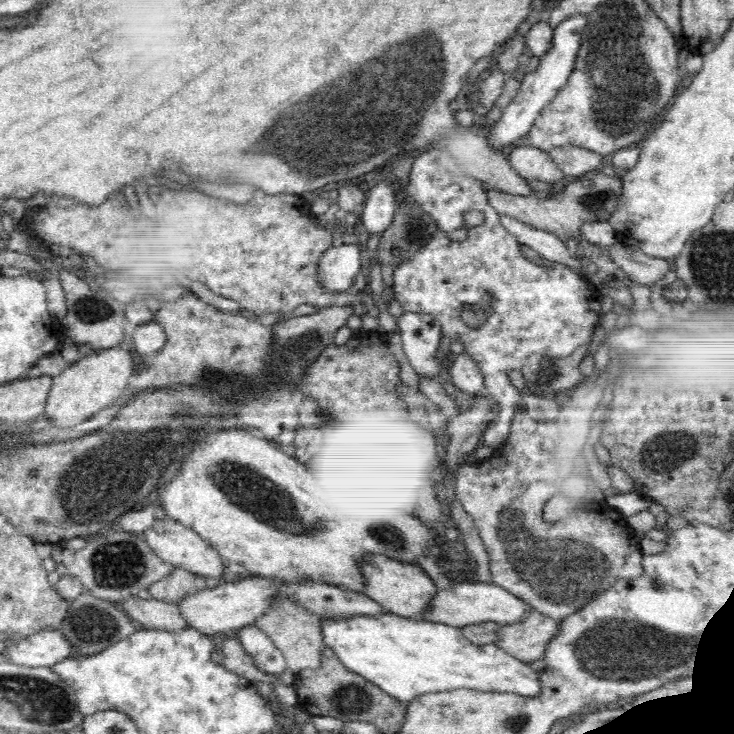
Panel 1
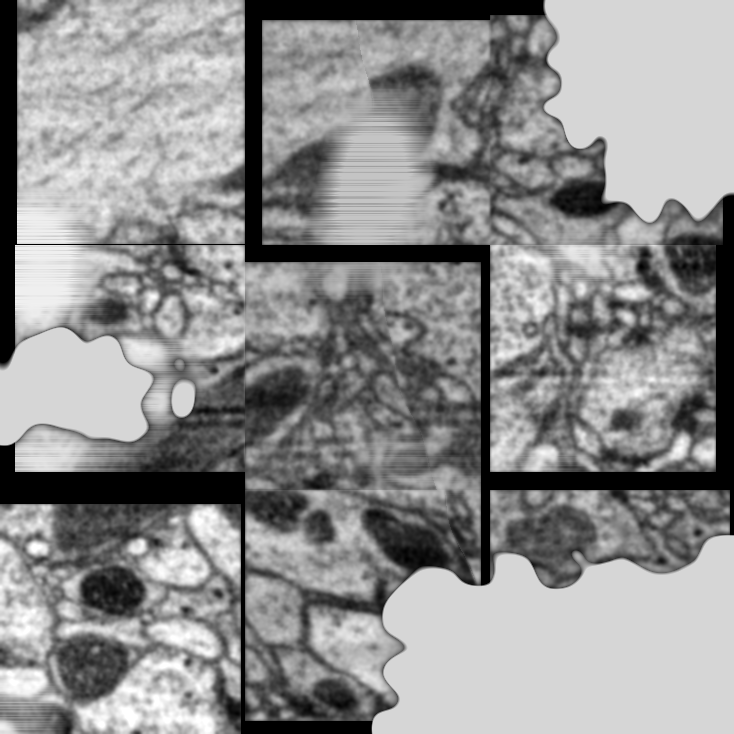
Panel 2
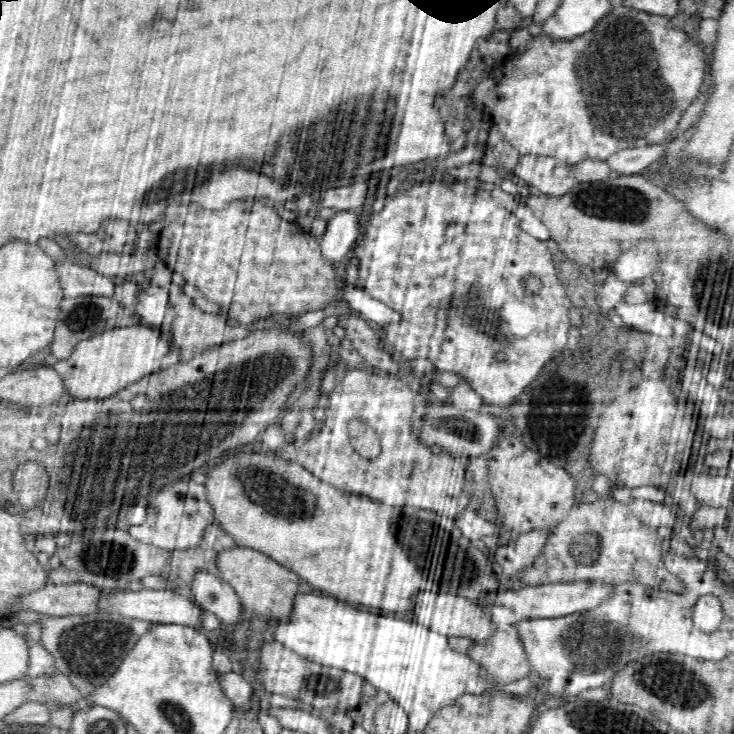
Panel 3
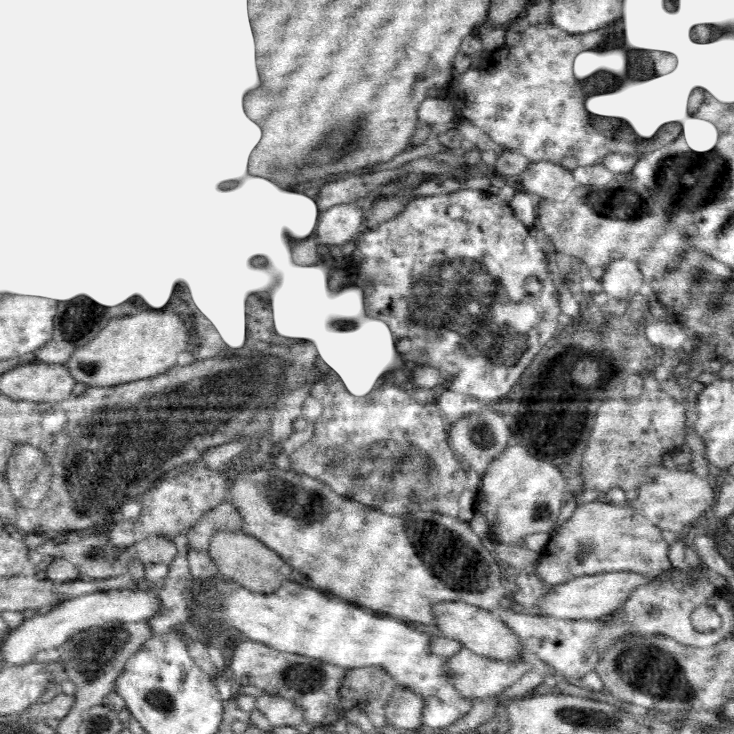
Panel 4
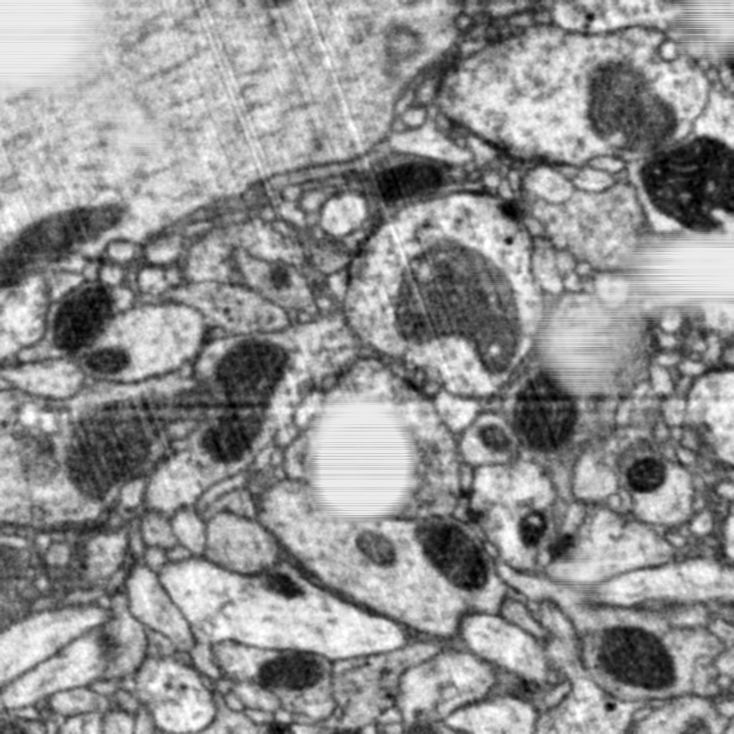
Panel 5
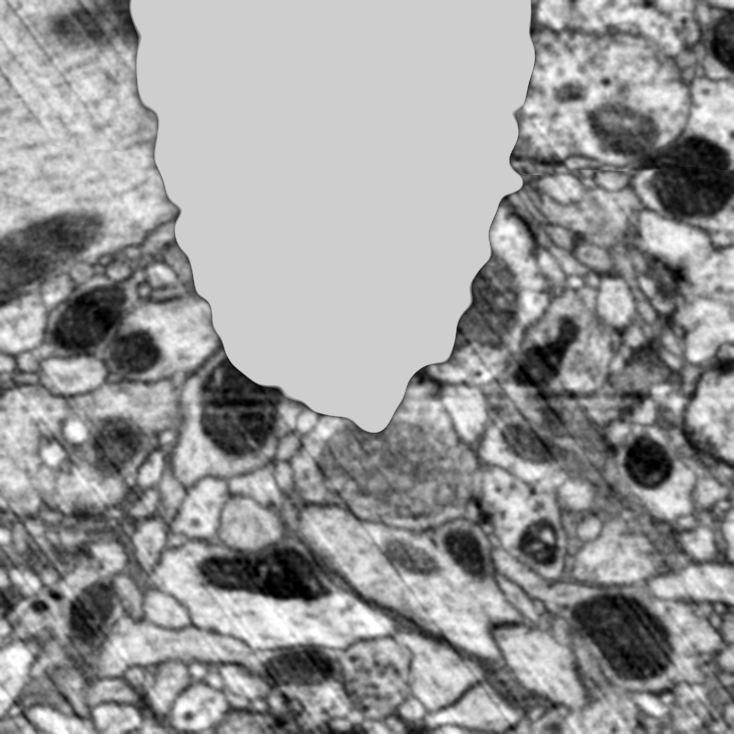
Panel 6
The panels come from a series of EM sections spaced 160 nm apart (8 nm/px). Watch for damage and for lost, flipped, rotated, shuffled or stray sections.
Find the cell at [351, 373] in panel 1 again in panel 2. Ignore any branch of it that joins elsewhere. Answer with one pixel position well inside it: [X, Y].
[352, 426]

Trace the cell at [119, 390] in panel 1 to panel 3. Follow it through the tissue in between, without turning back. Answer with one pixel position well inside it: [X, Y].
[101, 366]

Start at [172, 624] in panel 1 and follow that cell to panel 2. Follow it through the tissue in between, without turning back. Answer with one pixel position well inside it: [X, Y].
[129, 631]

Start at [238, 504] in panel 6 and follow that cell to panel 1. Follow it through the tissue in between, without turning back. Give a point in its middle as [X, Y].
[300, 636]

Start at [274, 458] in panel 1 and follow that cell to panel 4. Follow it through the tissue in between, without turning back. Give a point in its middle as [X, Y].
[427, 568]

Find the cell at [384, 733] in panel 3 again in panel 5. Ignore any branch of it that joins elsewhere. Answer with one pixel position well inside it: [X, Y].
[430, 691]

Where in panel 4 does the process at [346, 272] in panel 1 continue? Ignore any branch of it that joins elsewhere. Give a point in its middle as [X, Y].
[340, 225]

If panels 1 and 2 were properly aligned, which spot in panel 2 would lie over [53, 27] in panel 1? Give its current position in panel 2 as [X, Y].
[74, 40]

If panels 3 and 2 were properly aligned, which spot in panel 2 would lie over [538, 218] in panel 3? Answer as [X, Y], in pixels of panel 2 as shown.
[523, 218]

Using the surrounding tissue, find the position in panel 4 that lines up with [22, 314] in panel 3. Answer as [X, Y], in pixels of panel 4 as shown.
[22, 314]

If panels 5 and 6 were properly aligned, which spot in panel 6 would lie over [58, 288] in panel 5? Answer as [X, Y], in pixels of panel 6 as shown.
[71, 289]

